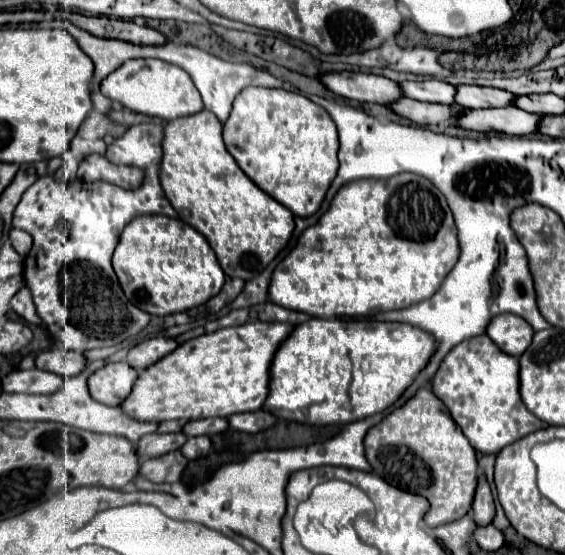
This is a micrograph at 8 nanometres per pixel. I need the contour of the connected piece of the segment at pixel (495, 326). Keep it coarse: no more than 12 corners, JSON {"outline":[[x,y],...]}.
{"outline":[[499,314],[485,334],[503,352],[521,356],[535,332],[521,316]]}

